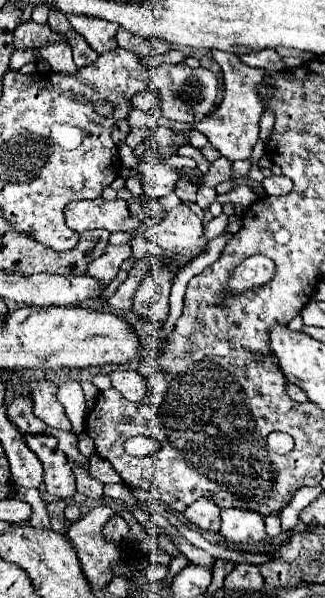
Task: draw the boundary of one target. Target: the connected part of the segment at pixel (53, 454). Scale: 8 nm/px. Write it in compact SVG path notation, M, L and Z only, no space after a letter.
M35 434L27 435L25 441L43 464L47 492L59 498L71 498L75 494L75 476L67 466L67 456L58 449L57 439L52 435Z

